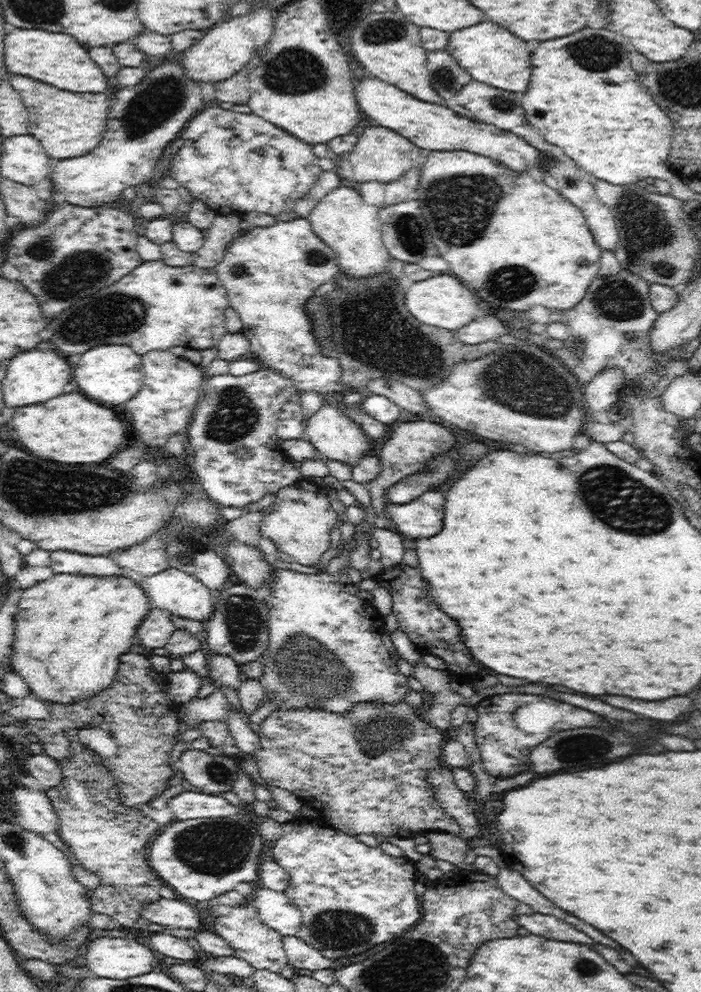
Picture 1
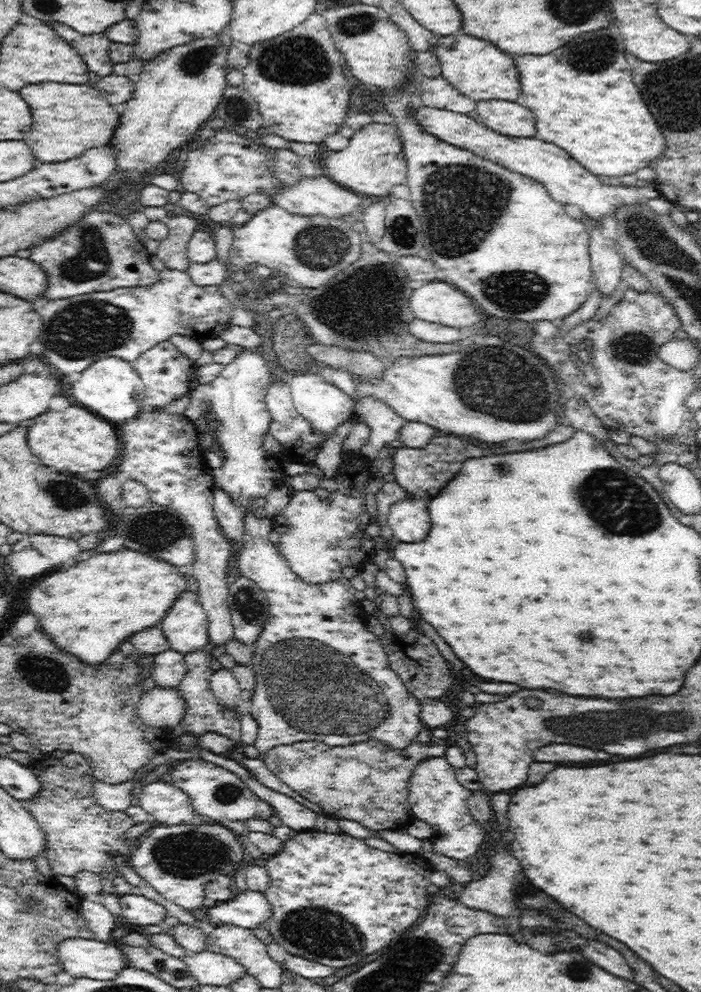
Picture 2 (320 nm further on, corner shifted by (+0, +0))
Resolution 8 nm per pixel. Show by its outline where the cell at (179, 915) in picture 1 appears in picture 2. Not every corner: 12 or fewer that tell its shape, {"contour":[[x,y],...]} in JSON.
{"contour":[[135,891],[120,897],[121,919],[162,924],[162,905]]}

